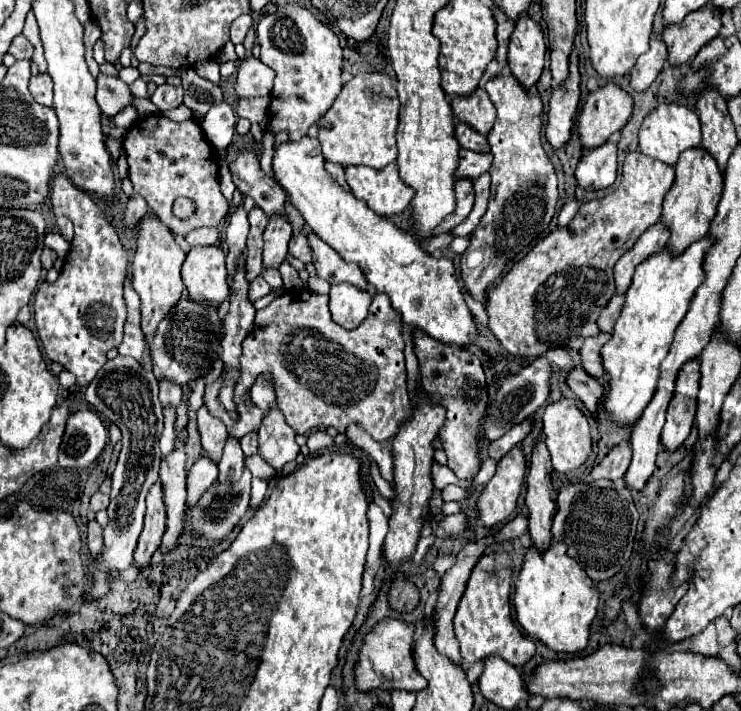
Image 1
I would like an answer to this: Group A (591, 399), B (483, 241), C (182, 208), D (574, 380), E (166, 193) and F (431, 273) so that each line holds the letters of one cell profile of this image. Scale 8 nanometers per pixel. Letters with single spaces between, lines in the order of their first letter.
A D
B
C
E
F

